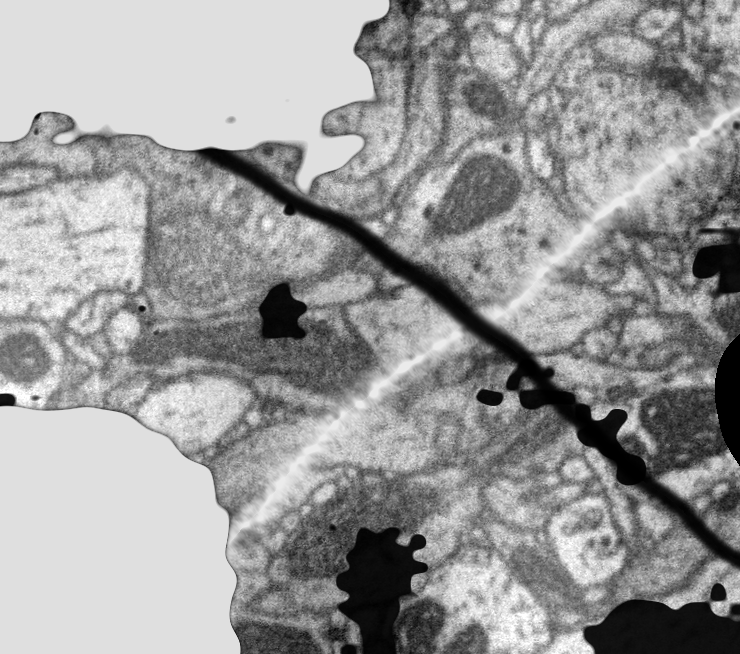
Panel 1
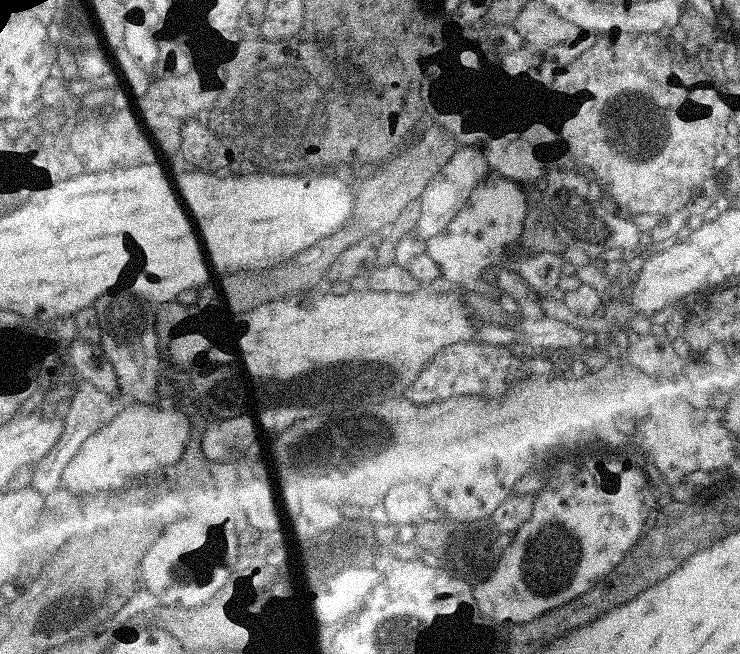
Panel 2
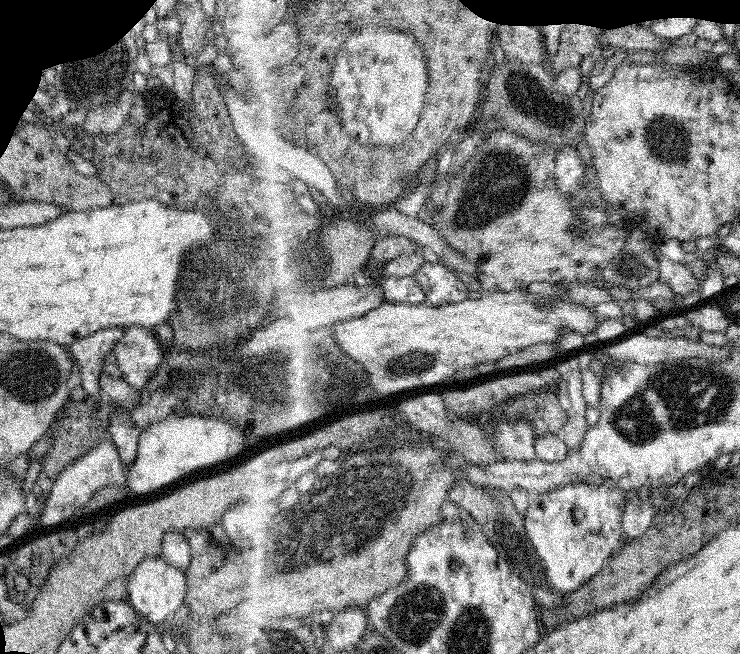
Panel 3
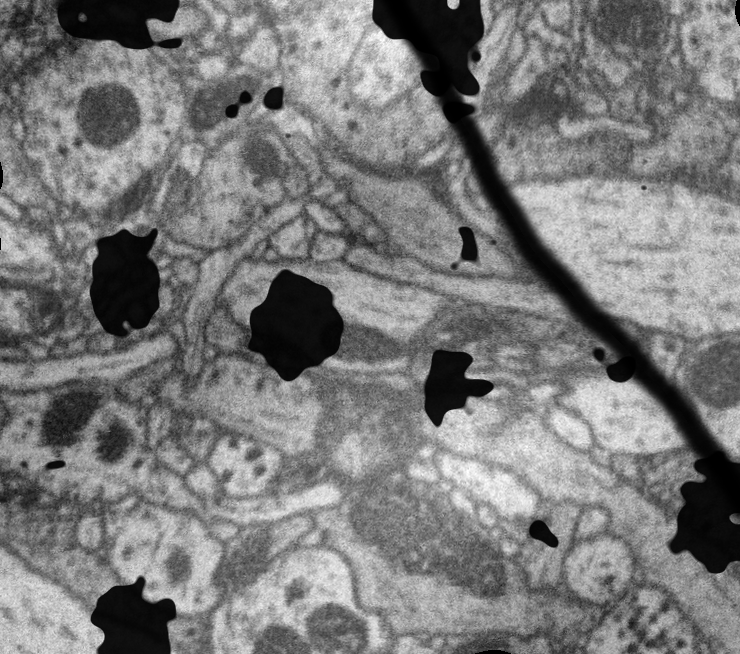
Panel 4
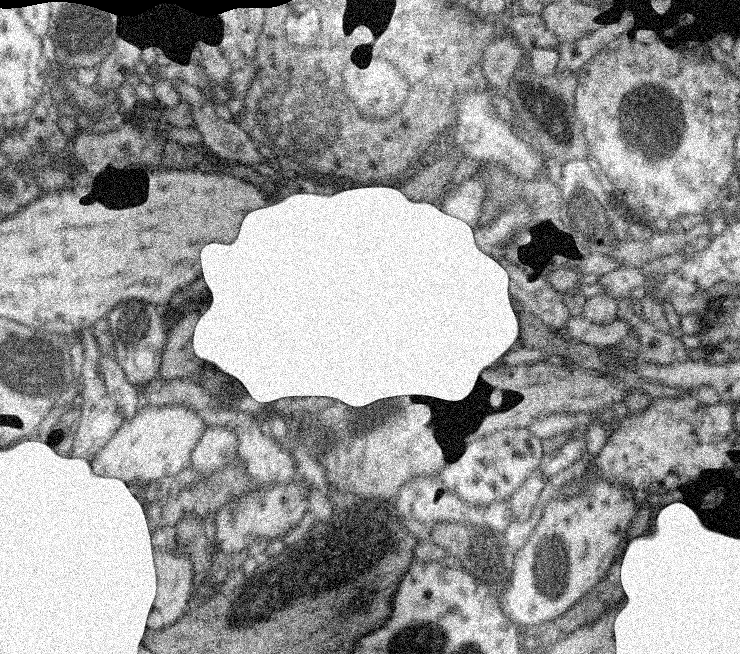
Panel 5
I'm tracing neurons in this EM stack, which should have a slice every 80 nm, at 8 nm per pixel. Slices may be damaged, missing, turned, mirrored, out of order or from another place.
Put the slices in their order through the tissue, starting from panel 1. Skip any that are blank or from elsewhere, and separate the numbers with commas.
1, 3, 4, 5, 2

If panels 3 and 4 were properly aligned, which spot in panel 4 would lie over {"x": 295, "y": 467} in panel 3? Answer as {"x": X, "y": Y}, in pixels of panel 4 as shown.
{"x": 458, "y": 466}

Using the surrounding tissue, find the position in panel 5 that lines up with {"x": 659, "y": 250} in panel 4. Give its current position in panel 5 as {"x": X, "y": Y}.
{"x": 84, "y": 247}

